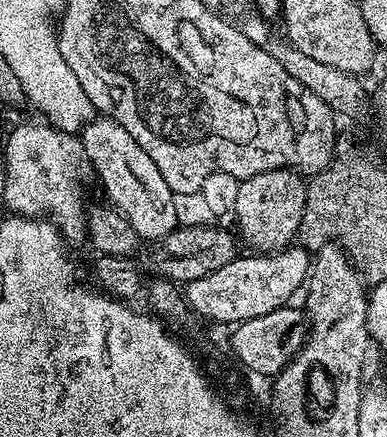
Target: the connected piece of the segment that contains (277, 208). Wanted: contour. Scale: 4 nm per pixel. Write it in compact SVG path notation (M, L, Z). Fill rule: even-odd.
M294 169L261 171L259 175L242 178L233 210L238 240L251 248L248 250L260 253L273 253L290 246L299 232L306 198L307 181Z

